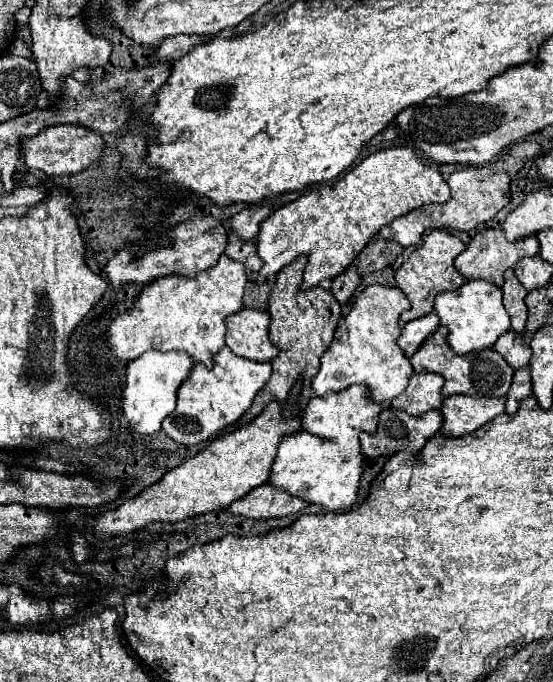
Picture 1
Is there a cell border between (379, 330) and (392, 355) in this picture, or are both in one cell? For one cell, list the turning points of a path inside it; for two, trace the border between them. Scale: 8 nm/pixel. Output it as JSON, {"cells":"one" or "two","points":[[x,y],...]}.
{"cells":"one","points":[[381,344]]}

